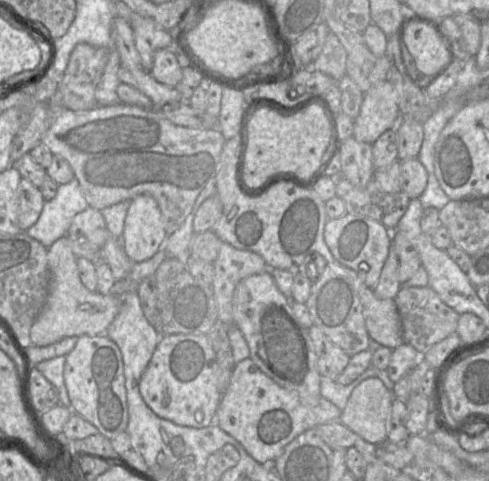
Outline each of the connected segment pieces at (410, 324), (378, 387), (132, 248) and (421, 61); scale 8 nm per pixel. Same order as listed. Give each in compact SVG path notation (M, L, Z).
M403 285L394 297L394 301L401 320L404 343L412 345L419 352L425 352L433 345L456 333L460 314L445 304L429 286Z
M378 378L361 381L342 409L339 422L370 443L388 438L394 396Z
M149 195L131 200L121 237L126 255L135 263L146 261L162 249L166 237L157 202Z
M426 18L416 19L399 33L417 70L424 75L441 73L453 60L450 48L434 22Z

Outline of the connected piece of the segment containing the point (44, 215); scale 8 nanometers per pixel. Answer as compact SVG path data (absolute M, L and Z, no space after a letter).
M74 178L58 186L56 196L45 202L37 222L25 232L49 247L59 238L66 236L73 218L87 208L89 205Z

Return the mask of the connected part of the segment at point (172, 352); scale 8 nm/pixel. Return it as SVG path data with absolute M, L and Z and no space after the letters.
M205 334L161 335L149 364L138 381L145 404L160 418L180 426L204 428L213 425L233 368L222 368Z

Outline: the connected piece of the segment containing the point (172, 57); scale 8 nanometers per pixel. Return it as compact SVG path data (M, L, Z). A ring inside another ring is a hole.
M172 41L171 48L164 48L156 53L150 73L159 83L175 87L181 81L183 68L186 67L184 56Z

